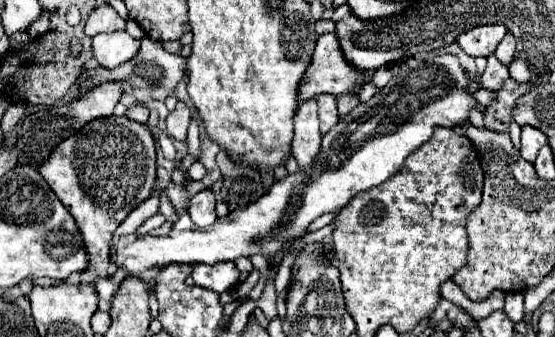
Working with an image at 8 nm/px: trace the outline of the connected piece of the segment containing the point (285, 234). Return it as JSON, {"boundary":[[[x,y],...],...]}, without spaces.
{"boundary":[[[454,55],[404,59],[400,73],[392,77],[376,97],[358,105],[324,135],[310,171],[298,169],[292,175],[288,173],[282,181],[272,185],[270,193],[262,195],[250,207],[218,219],[208,229],[194,227],[186,203],[178,223],[172,225],[166,237],[124,235],[112,245],[110,259],[124,271],[140,275],[146,269],[160,269],[170,263],[214,265],[256,253],[264,257],[276,255],[288,239],[298,239],[308,223],[322,213],[338,211],[360,191],[390,179],[402,167],[404,159],[432,137],[434,127],[458,127],[468,121],[470,109],[478,107],[476,99],[464,91],[468,83]]]}

